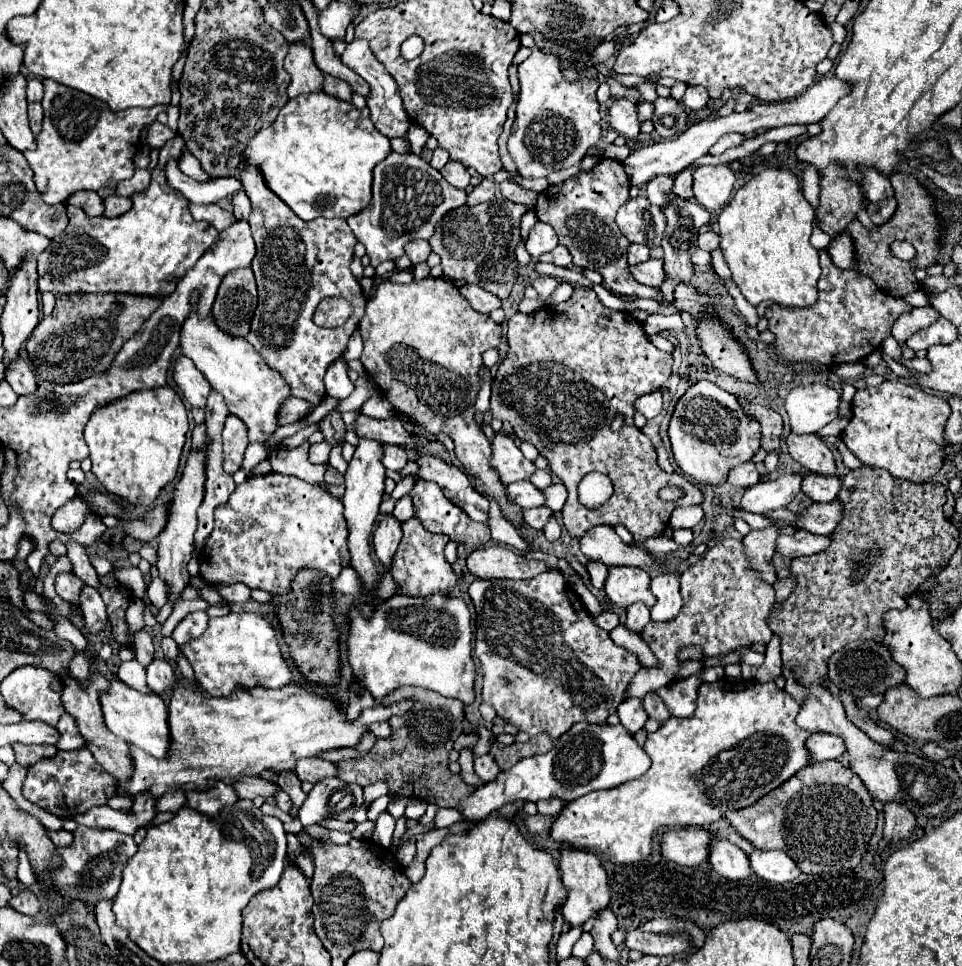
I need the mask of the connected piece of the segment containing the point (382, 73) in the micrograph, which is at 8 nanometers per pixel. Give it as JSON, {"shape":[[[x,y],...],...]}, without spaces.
{"shape":[[[353,40],[351,44],[347,44],[345,52],[339,56],[341,62],[345,66],[349,66],[353,72],[357,72],[367,84],[369,84],[369,96],[367,96],[367,106],[371,110],[371,122],[375,124],[375,128],[385,134],[387,138],[403,138],[405,132],[409,130],[411,122],[407,120],[407,114],[403,112],[403,102],[401,102],[401,94],[399,94],[399,86],[391,80],[391,74],[379,64],[379,60],[373,56],[367,40]]]}

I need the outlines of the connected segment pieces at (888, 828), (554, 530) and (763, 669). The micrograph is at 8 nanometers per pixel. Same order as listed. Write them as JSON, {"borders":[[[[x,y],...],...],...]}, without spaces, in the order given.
{"borders":[[[[885,802],[883,816],[885,816],[883,838],[887,842],[901,842],[911,836],[915,828],[915,816],[911,814],[909,808],[905,808],[899,802]]],[[[552,516],[549,522],[545,524],[543,534],[545,534],[545,538],[547,538],[549,542],[555,542],[555,540],[559,538],[559,534],[561,534],[561,526],[559,526],[559,522],[557,522],[554,516]]],[[[779,636],[767,644],[765,662],[757,668],[757,680],[759,682],[773,682],[781,674],[781,650],[779,650]]]]}

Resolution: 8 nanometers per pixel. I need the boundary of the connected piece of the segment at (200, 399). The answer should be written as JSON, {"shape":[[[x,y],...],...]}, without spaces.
{"shape":[[[187,356],[177,358],[177,362],[175,362],[175,366],[173,366],[173,380],[175,380],[175,384],[181,388],[185,400],[187,400],[191,406],[205,408],[207,396],[209,396],[209,392],[211,392],[211,384],[209,384],[209,380],[195,368],[195,364],[193,364]]]}

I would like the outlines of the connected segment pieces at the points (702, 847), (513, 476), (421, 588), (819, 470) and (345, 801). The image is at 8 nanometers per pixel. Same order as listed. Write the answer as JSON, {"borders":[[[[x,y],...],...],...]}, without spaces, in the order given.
{"borders":[[[[697,828],[663,830],[659,846],[661,856],[681,866],[699,866],[707,860],[707,846],[713,840],[713,832]]],[[[495,432],[495,438],[491,440],[489,464],[499,474],[499,480],[505,484],[517,482],[517,480],[529,480],[531,474],[535,472],[535,466],[521,456],[513,438],[501,432]]],[[[411,518],[401,524],[403,526],[403,540],[395,554],[395,564],[391,566],[391,576],[399,584],[399,592],[407,596],[431,596],[435,592],[447,594],[455,586],[455,572],[451,564],[447,564],[443,556],[443,548],[449,542],[447,536],[431,534],[419,524],[419,520]]],[[[815,434],[789,436],[787,448],[789,448],[791,458],[797,460],[809,472],[819,474],[819,476],[837,476],[837,468],[835,468],[831,450]]],[[[323,778],[307,794],[307,800],[299,808],[299,820],[303,826],[317,824],[321,820],[351,820],[355,810],[363,804],[363,788],[359,784],[347,784],[339,778]]]]}

